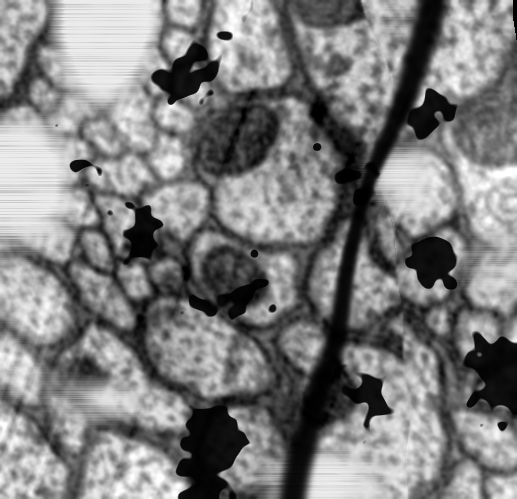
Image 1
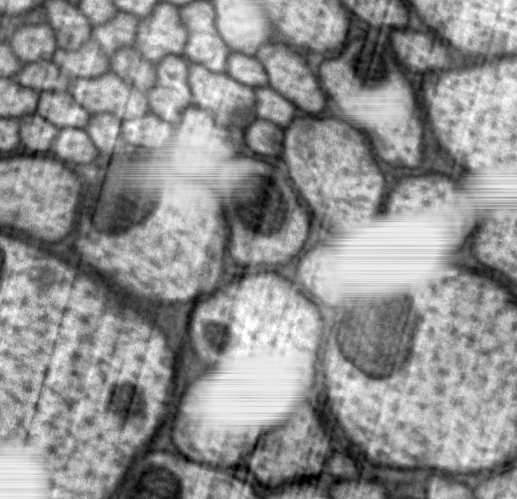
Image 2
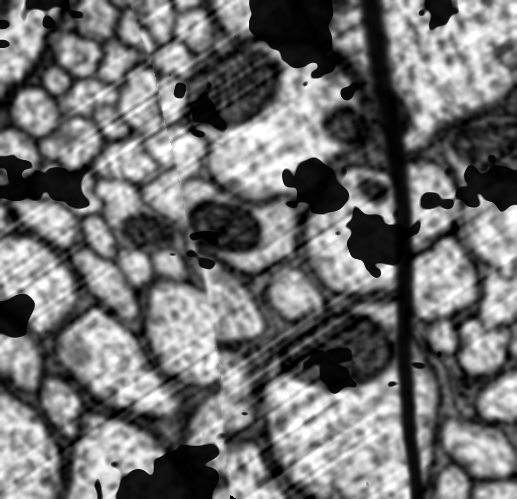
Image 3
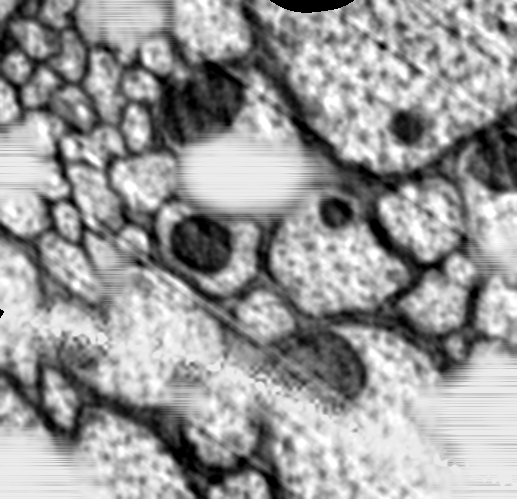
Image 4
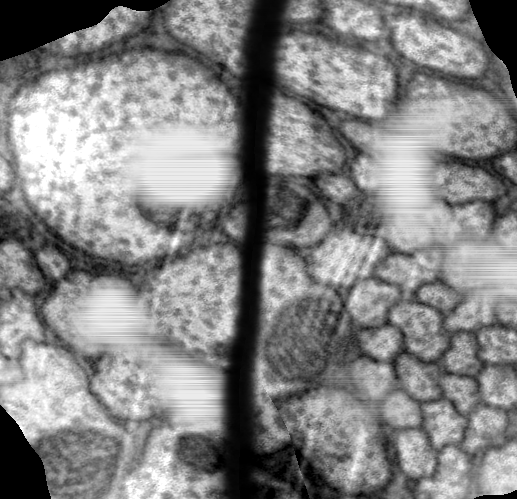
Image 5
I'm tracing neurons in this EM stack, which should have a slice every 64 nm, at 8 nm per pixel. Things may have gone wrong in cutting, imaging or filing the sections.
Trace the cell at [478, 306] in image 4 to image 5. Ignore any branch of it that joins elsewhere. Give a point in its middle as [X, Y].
[18, 321]

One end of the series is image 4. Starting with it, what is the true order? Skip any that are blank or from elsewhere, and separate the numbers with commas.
4, 2, 1, 3, 5

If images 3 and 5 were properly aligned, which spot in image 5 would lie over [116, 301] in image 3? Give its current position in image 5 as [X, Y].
[367, 132]

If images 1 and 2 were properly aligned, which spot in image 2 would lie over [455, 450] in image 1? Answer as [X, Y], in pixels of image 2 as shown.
[467, 479]

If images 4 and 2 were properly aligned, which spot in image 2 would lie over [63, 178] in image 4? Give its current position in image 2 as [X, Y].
[205, 62]

